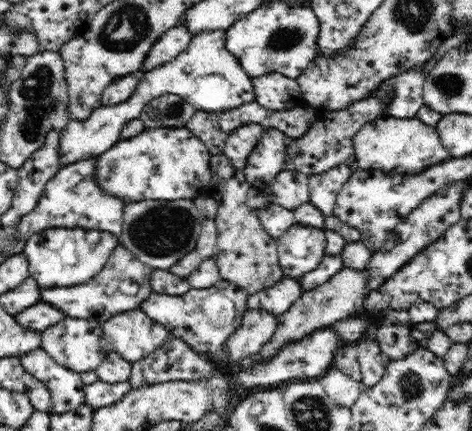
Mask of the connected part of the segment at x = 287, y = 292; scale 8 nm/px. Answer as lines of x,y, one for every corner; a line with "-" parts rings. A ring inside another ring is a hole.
283,278
271,288
259,291
246,299
246,311
264,310
280,317
302,294
300,282

